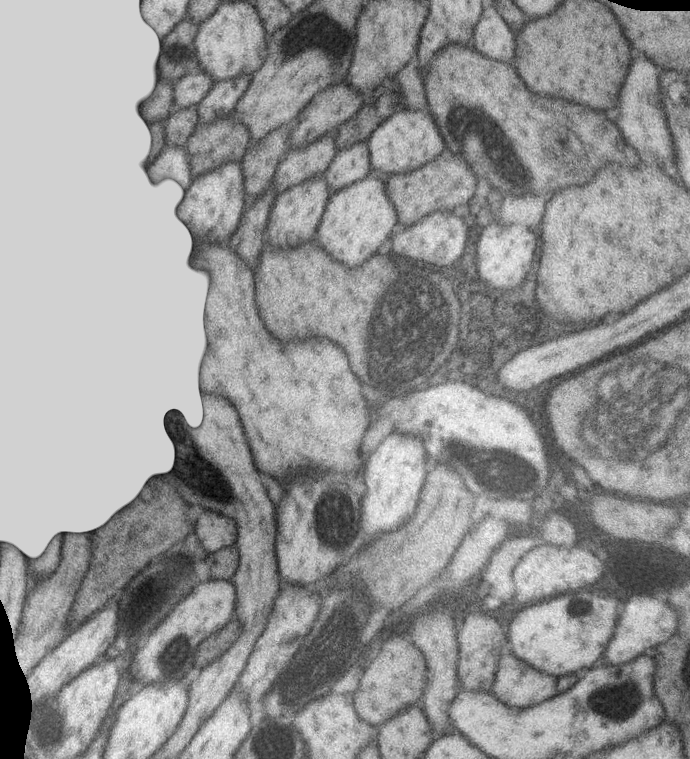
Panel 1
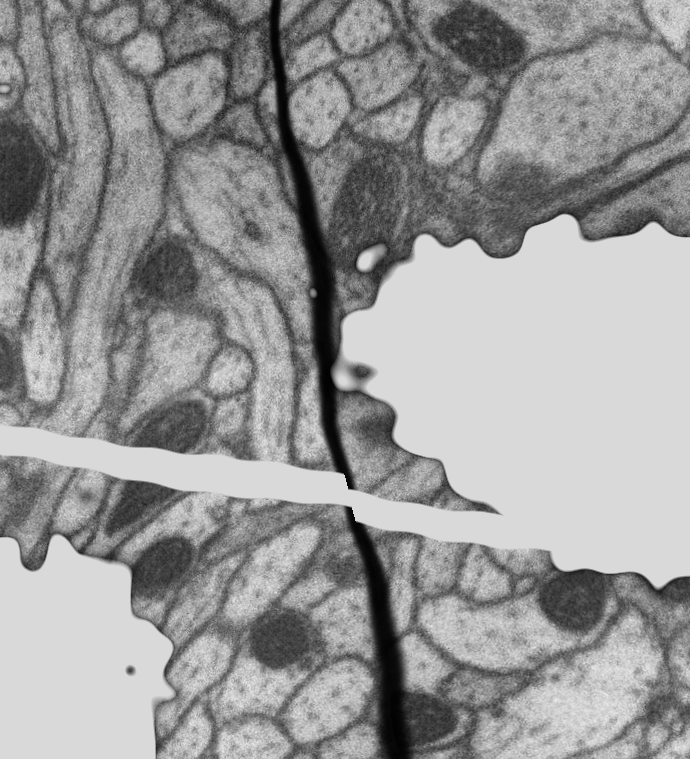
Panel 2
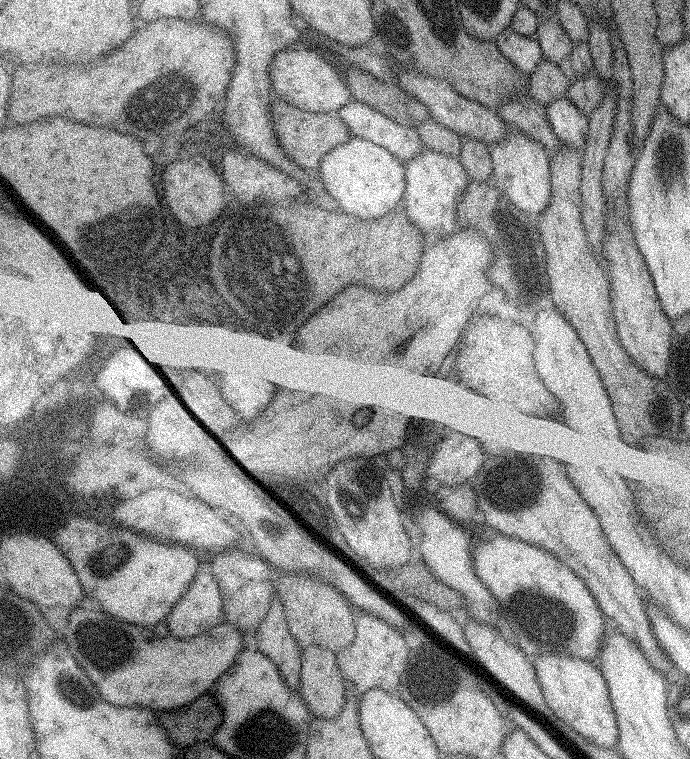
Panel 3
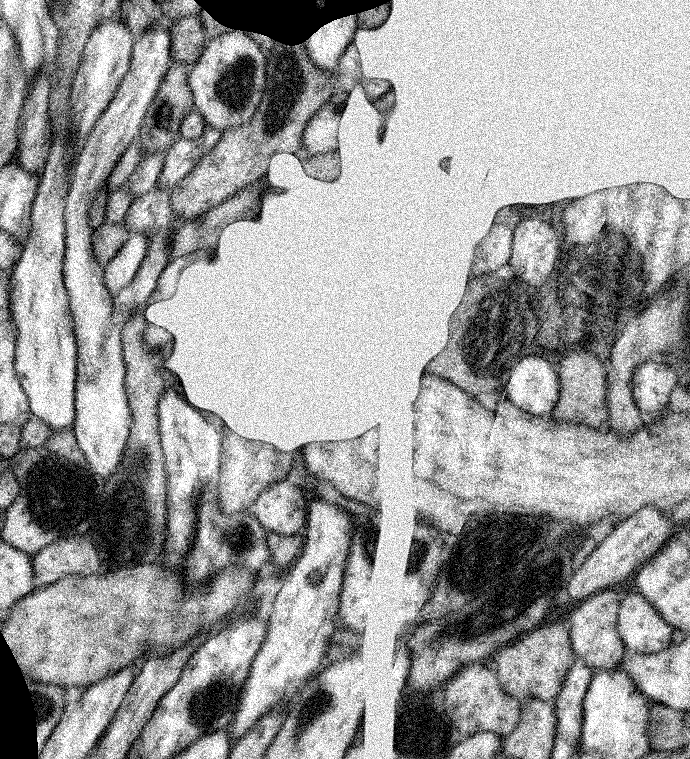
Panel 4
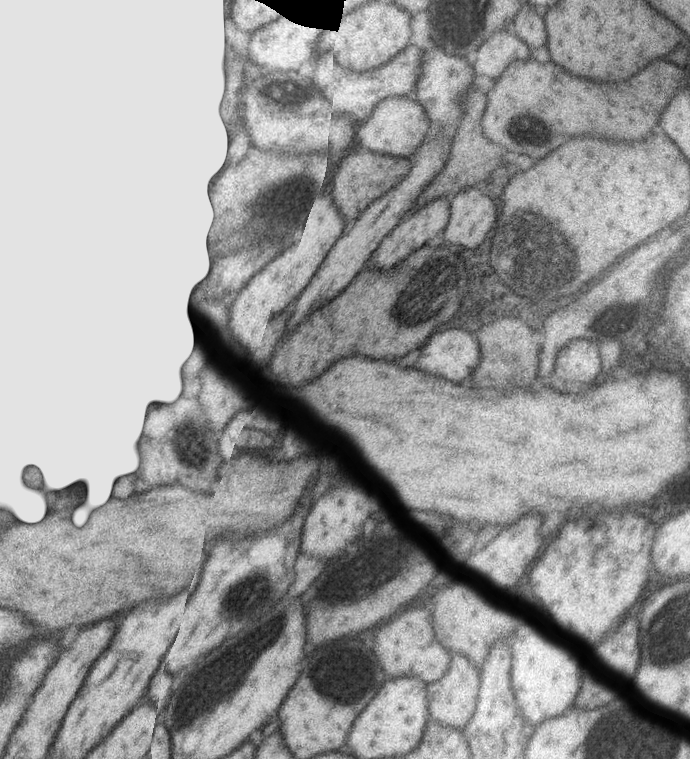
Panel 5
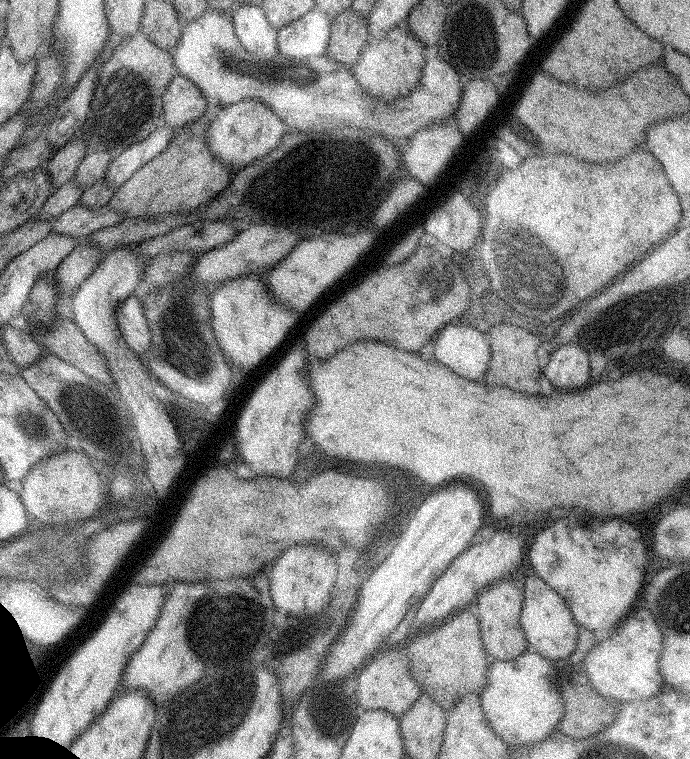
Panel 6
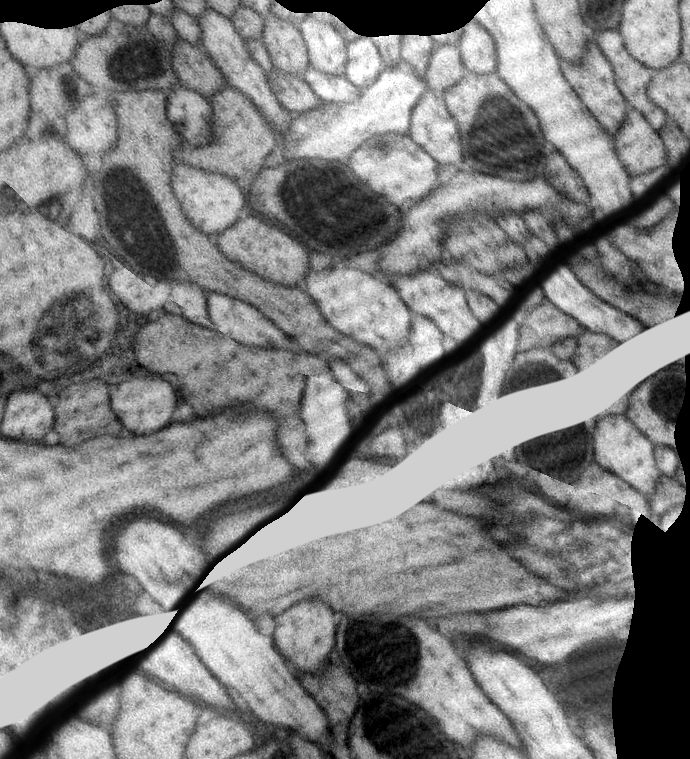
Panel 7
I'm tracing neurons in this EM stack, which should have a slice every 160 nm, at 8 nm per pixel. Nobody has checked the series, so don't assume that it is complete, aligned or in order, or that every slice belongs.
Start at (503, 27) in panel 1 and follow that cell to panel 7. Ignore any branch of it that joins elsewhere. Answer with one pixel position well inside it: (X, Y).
(87, 133)

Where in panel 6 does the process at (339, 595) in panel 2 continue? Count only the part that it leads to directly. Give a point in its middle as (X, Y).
(387, 684)

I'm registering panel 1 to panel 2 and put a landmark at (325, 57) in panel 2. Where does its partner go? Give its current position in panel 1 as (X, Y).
(361, 180)

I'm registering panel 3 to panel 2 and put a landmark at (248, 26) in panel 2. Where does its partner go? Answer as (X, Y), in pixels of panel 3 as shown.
(470, 90)

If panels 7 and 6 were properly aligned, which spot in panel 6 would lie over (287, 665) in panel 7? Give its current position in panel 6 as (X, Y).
(330, 630)

